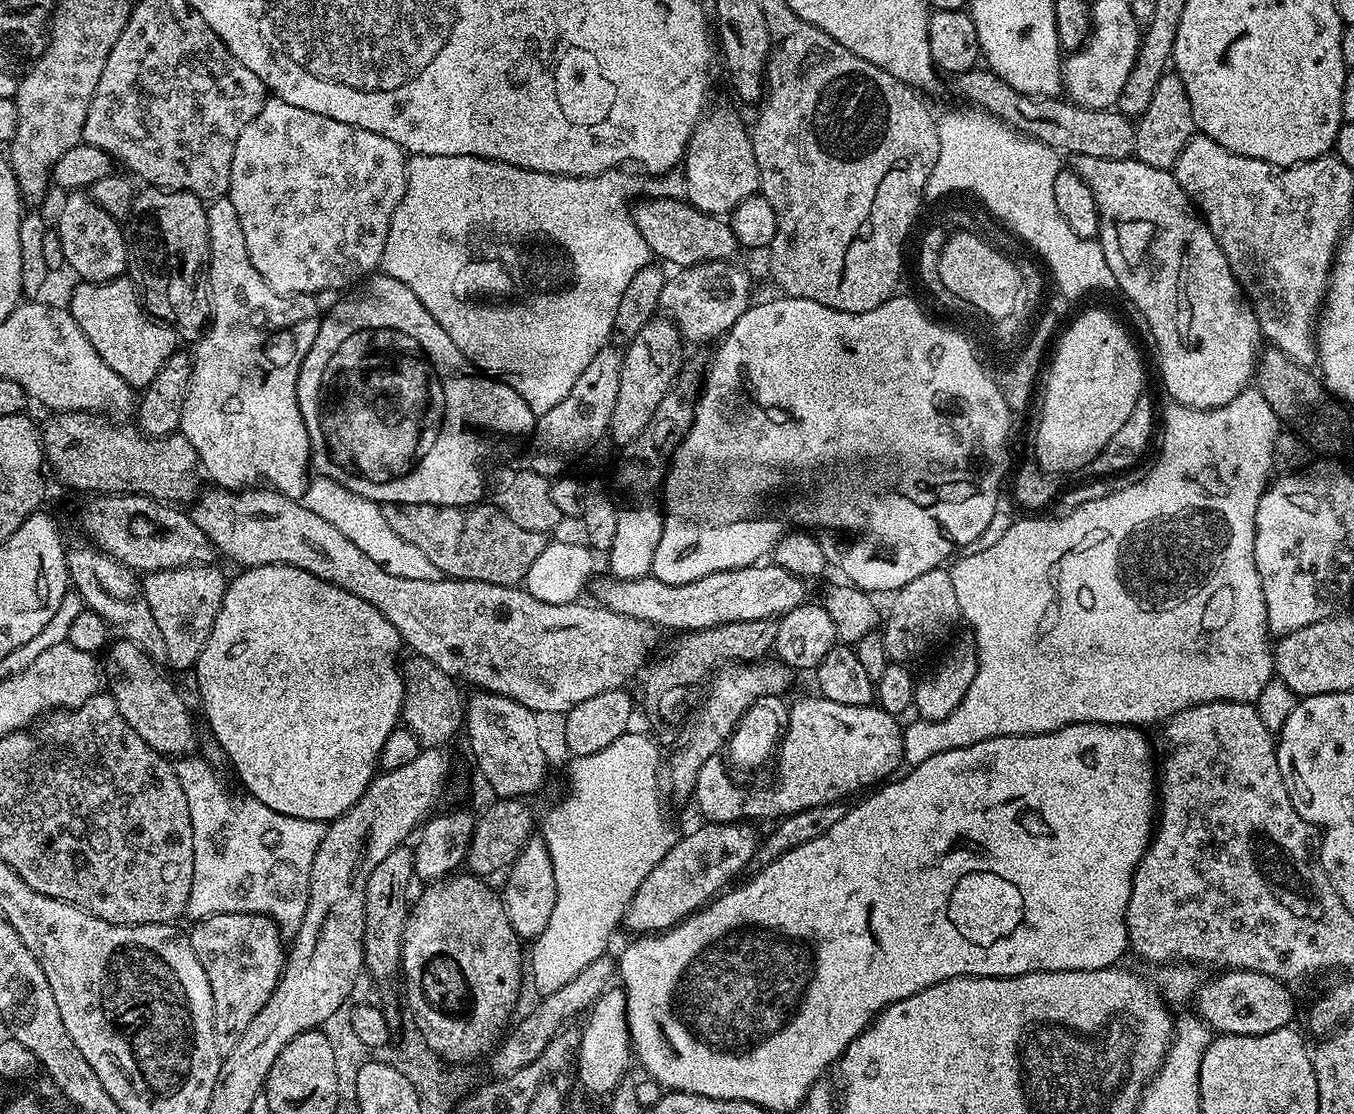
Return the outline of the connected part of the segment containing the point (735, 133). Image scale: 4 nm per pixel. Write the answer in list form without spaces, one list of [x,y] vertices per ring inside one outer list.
[[[716,108],[711,112],[712,109],[700,117],[692,137],[688,139],[688,150],[682,161],[682,177],[687,203],[707,216],[724,218],[736,209],[738,202],[759,193],[760,175],[749,125],[744,125],[732,108]]]

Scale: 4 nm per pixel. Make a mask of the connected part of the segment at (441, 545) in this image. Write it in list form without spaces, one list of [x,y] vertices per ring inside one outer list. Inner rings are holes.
[[[488,502],[472,505],[470,508],[439,508],[433,504],[386,504],[383,505],[384,517],[390,530],[398,534],[398,538],[406,538],[410,546],[418,546],[430,562],[434,562],[437,573],[453,580],[473,580],[474,582],[490,582],[507,588],[519,585],[525,574],[534,566],[538,554],[550,542],[543,532],[522,530],[515,522],[510,522],[506,514]]]

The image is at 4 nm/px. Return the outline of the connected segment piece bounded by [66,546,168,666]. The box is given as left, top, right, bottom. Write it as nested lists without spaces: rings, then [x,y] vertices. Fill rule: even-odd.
[[[95,546],[88,548],[67,549],[68,579],[71,587],[83,600],[83,607],[97,612],[105,620],[109,629],[116,628],[123,639],[134,642],[138,650],[142,650],[161,666],[167,665],[166,642],[162,642],[162,630],[158,630],[158,622],[154,622],[154,614],[150,614],[150,606],[144,597],[144,590],[137,573],[113,556],[107,556]]]

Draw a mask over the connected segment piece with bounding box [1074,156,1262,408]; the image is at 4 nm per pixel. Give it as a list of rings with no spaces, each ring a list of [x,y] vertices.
[[[1078,156],[1074,160],[1074,170],[1084,179],[1086,186],[1090,186],[1090,194],[1094,194],[1094,202],[1098,206],[1100,215],[1098,239],[1102,246],[1102,254],[1106,258],[1106,266],[1110,266],[1116,279],[1116,288],[1128,295],[1129,302],[1140,311],[1141,318],[1148,323],[1148,328],[1156,339],[1156,352],[1160,355],[1160,380],[1164,383],[1165,390],[1173,396],[1171,399],[1184,408],[1217,408],[1226,406],[1226,402],[1238,398],[1238,394],[1253,383],[1256,375],[1256,365],[1262,351],[1260,323],[1251,304],[1248,303],[1248,297],[1245,296],[1240,283],[1230,270],[1230,262],[1226,262],[1226,254],[1222,254],[1214,234],[1210,234],[1203,216],[1196,211],[1196,205],[1184,193],[1175,175],[1169,169],[1146,166],[1146,162],[1135,158],[1107,160],[1106,158]]]

